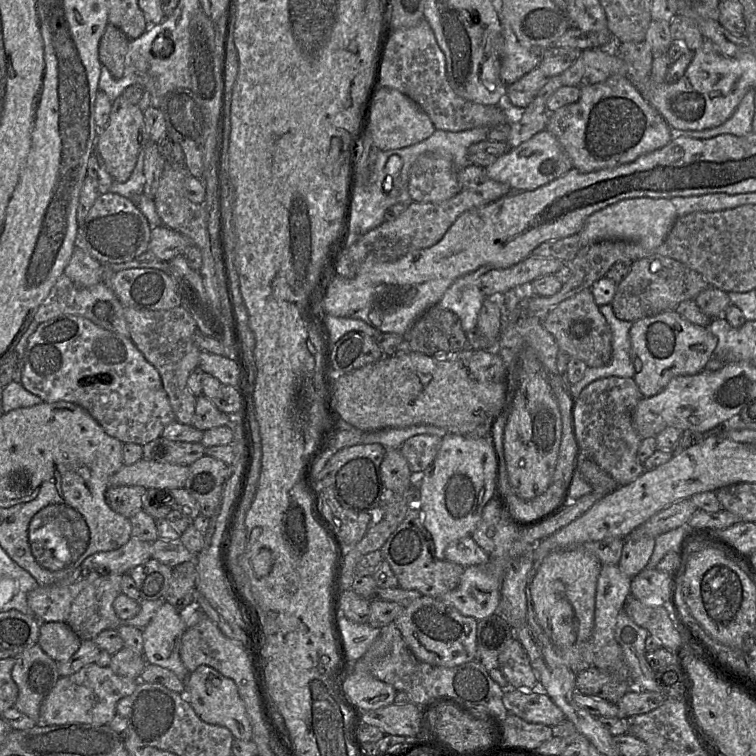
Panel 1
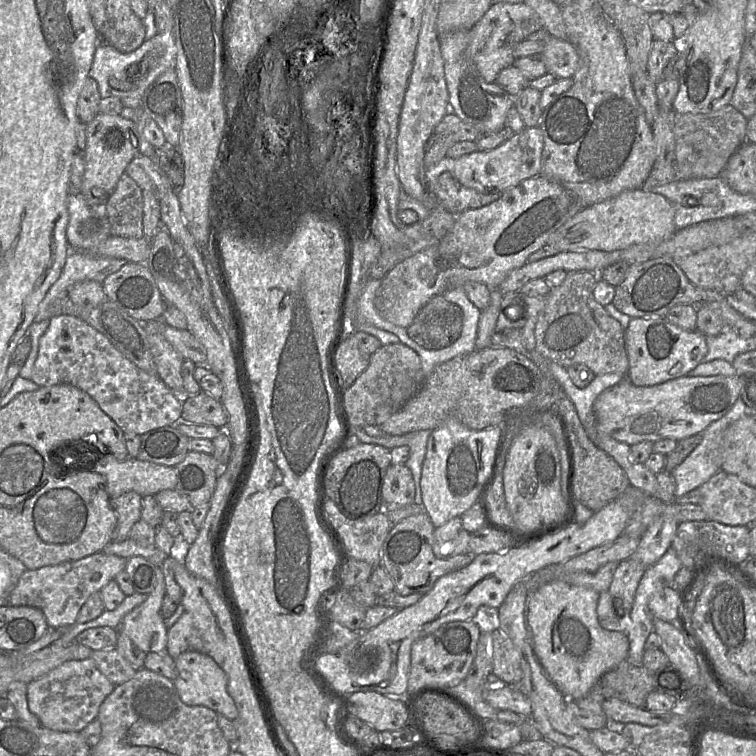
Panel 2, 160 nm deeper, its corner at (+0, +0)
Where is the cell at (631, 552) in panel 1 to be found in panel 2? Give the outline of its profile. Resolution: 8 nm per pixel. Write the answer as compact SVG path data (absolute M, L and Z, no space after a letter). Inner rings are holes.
M633 558L619 562L608 590L618 616L622 617L631 611L637 587L646 569Z

